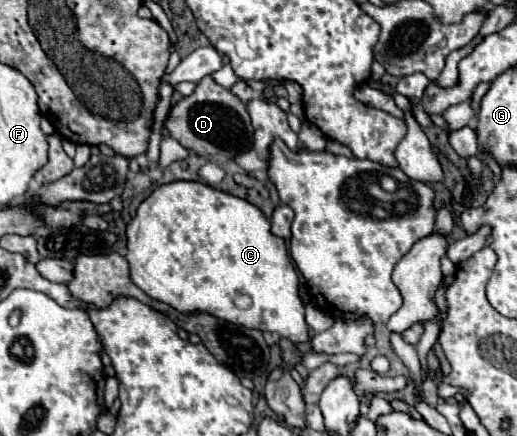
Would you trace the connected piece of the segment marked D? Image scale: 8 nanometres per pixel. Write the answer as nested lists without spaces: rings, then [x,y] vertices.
[[[211,75],[201,79],[189,97],[179,99],[171,107],[165,119],[165,129],[171,137],[177,137],[183,147],[193,149],[197,155],[207,153],[233,159],[235,155],[249,151],[253,145],[253,127],[245,103],[241,103],[229,89],[215,83]]]

